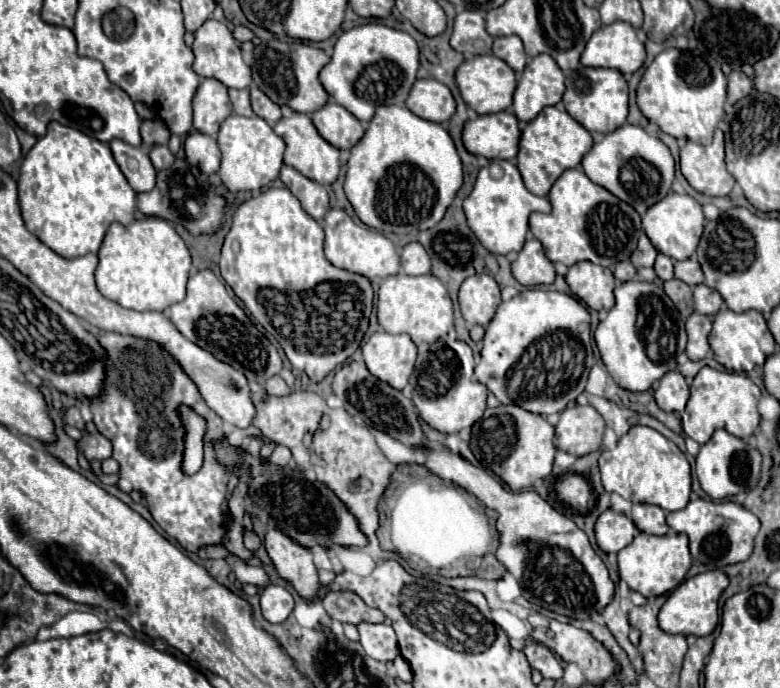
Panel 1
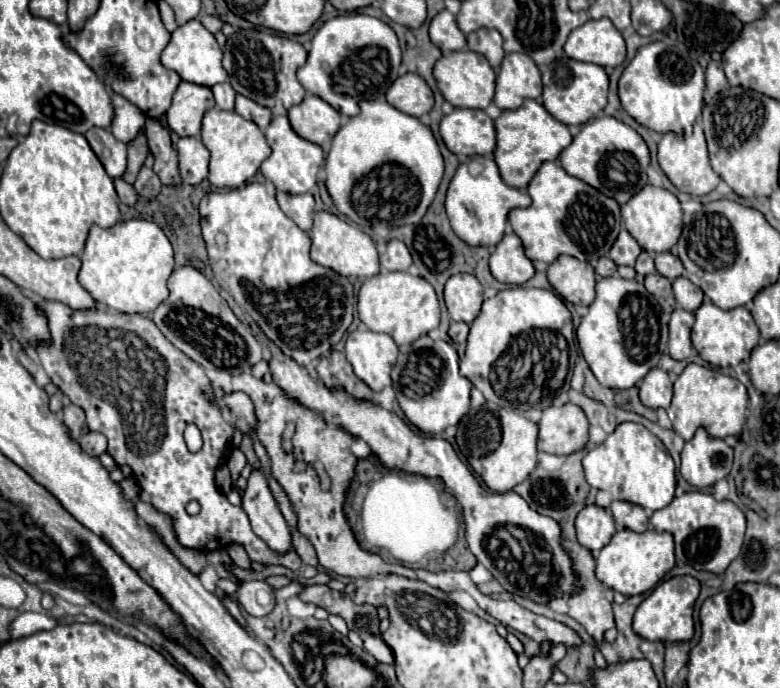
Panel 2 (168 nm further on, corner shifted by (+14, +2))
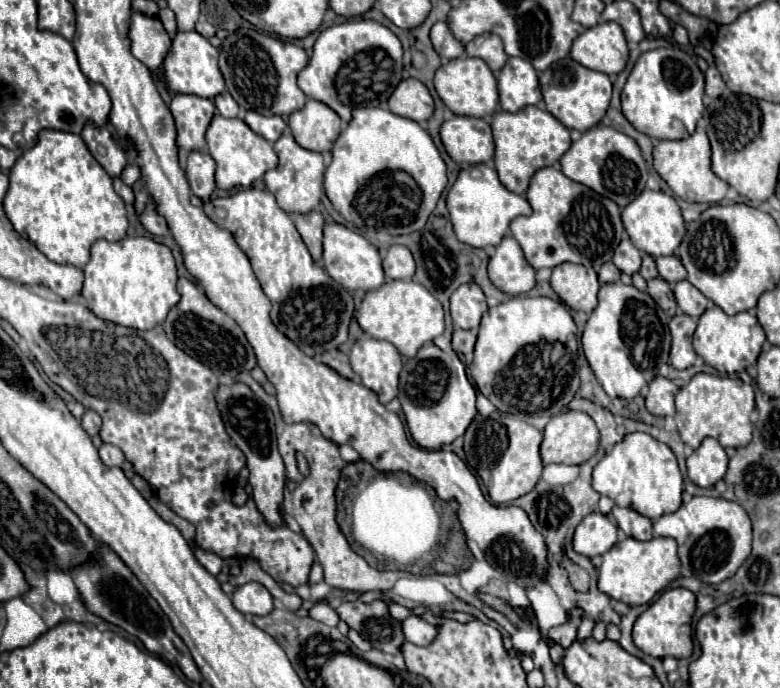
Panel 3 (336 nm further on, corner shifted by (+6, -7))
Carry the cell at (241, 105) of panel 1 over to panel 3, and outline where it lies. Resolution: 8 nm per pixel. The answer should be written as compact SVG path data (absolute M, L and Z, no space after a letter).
M228 91L216 95L214 105L216 105L216 109L222 117L236 117L238 115L238 105L236 105L236 101L232 99L232 95Z

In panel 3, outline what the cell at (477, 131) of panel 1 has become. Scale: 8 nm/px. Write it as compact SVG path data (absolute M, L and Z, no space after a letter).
M454 115L442 123L440 139L456 163L486 163L494 157L492 129L484 119Z

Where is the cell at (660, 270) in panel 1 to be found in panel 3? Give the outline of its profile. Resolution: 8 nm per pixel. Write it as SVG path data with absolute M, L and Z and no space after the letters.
M642 255L642 267L640 267L640 275L648 281L648 279L654 279L658 277L658 271L656 271L656 263L654 263L654 257L650 255Z

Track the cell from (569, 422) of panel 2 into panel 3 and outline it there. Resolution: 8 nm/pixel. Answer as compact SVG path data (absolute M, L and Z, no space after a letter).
M568 411L548 421L540 457L548 463L582 465L598 449L598 427L590 415L582 411Z

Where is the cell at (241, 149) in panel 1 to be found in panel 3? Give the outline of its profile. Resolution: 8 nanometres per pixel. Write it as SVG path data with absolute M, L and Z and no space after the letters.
M216 115L206 131L206 143L212 159L216 161L216 187L218 189L234 189L234 187L250 187L256 179L260 179L266 171L278 165L278 157L268 141L258 133L252 133L242 119L226 119Z

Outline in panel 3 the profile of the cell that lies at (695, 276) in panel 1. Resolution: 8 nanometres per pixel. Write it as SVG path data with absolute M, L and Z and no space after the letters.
M676 255L658 257L656 259L656 269L658 269L660 277L666 279L668 283L678 283L678 281L686 279L686 269L684 269L682 261Z

